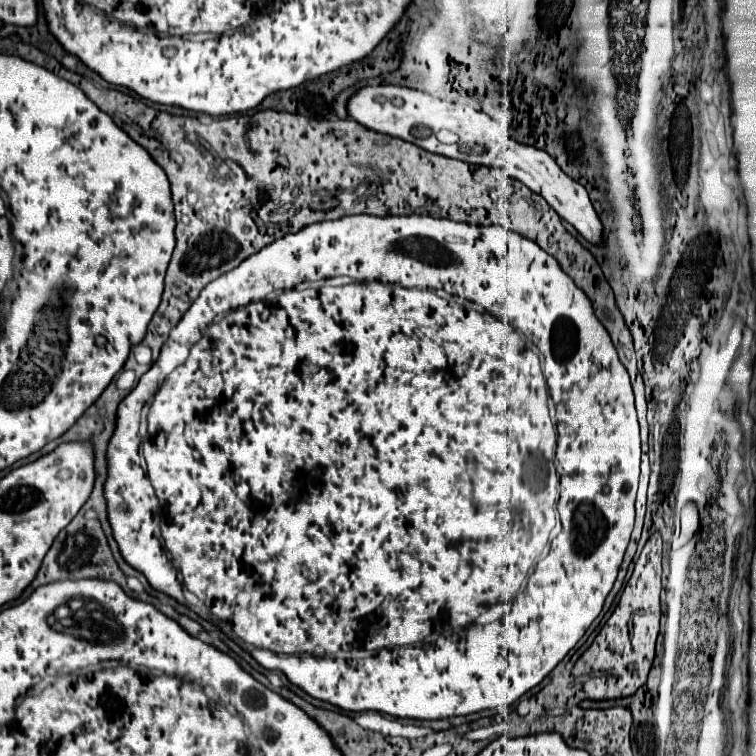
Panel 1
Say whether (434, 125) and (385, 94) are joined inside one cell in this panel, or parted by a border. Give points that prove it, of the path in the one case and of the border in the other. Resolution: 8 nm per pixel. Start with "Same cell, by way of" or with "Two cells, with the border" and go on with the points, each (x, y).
Same cell, by way of (423, 104), (407, 95)

